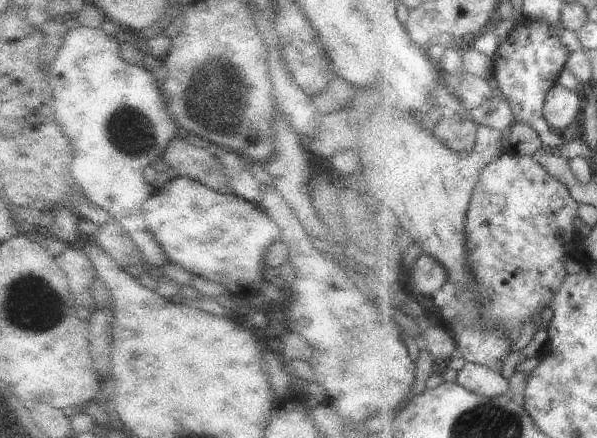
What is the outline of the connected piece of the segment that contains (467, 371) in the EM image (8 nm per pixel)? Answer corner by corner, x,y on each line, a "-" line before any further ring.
467,362
458,372
456,382
488,397
507,395
507,392
512,390
510,379
505,378
501,370
477,363

